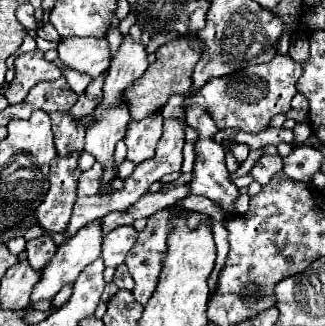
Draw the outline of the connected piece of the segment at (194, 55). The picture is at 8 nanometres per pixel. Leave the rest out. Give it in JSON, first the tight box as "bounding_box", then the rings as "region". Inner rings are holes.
{"bounding_box":[124,37,202,121],"region":[[[180,37],[172,43],[162,45],[156,51],[156,61],[152,65],[148,65],[146,73],[140,77],[140,81],[136,81],[136,85],[132,85],[132,89],[128,89],[128,93],[124,93],[124,103],[130,107],[130,117],[132,121],[140,121],[144,117],[148,117],[150,113],[154,113],[160,105],[164,105],[170,97],[170,93],[182,93],[182,95],[190,95],[190,87],[192,87],[192,69],[196,67],[198,59],[202,55],[202,41],[198,37]]]}

